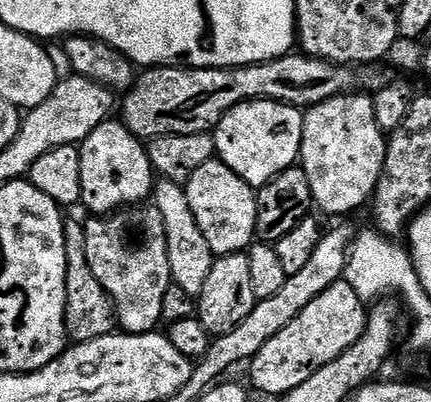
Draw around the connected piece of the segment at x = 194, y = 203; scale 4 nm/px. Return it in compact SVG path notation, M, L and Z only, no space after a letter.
M214 158L199 166L183 187L191 214L195 214L195 222L199 222L199 230L203 230L203 238L207 238L207 246L211 246L214 257L245 252L254 243L257 194L246 180L235 174L235 170Z

